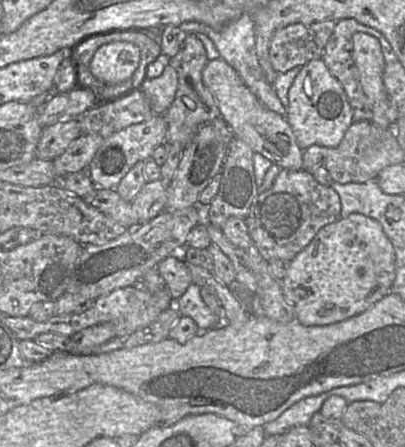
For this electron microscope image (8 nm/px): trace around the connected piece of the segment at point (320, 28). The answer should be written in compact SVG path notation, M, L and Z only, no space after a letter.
M337 21L296 23L277 30L270 41L269 57L277 73L321 59Z

